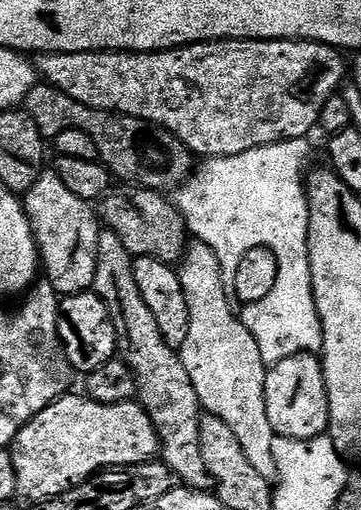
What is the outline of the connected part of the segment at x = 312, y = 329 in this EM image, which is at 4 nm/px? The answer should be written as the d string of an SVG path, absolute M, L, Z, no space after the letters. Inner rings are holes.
M297 138L291 142L277 142L276 144L268 144L260 148L252 148L248 152L240 152L236 156L228 156L227 158L208 158L205 159L186 179L185 183L177 187L176 205L178 211L182 214L182 218L186 222L186 229L197 241L208 244L208 248L212 248L212 252L216 254L216 260L220 260L220 268L222 269L222 279L224 280L224 288L230 292L233 291L236 284L236 268L240 268L240 260L248 252L252 252L252 248L268 248L276 256L277 260L277 288L271 294L270 300L263 303L264 309L264 334L255 333L254 339L257 347L260 348L262 361L266 365L271 366L279 363L280 360L287 359L288 356L294 356L302 353L319 353L322 349L323 334L322 322L319 320L319 312L316 308L315 292L312 288L312 272L310 262L310 249L308 248L308 240L310 239L310 199L308 197L308 182L302 178L302 165L306 162L306 157L310 154L309 141L306 138Z

